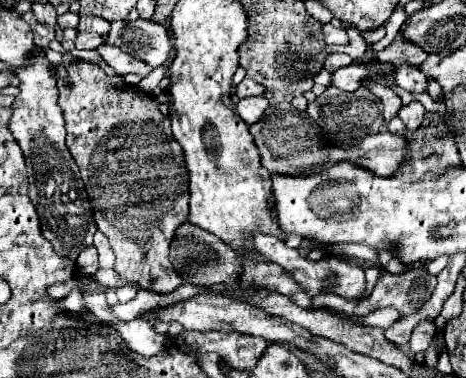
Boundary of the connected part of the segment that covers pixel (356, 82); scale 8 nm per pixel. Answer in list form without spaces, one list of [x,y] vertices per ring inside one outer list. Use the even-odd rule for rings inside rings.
[[[351,64],[345,68],[339,68],[337,72],[333,72],[333,86],[345,90],[345,92],[355,92],[363,86],[365,80],[375,78],[377,72],[371,72],[367,66],[363,64]]]

